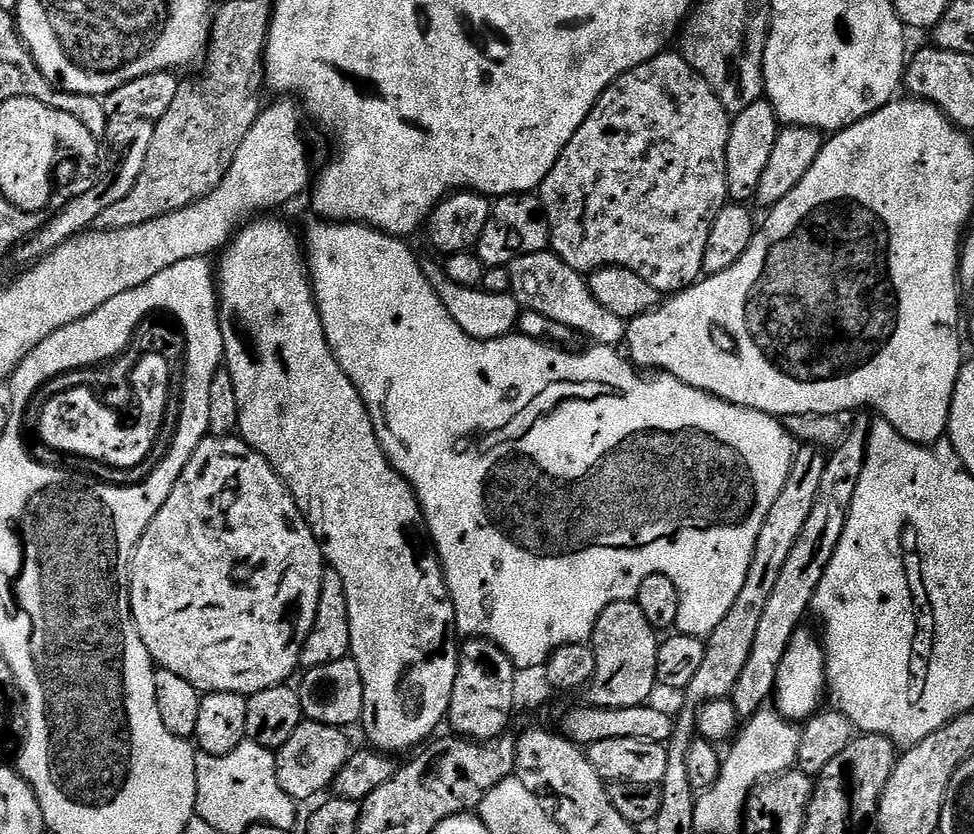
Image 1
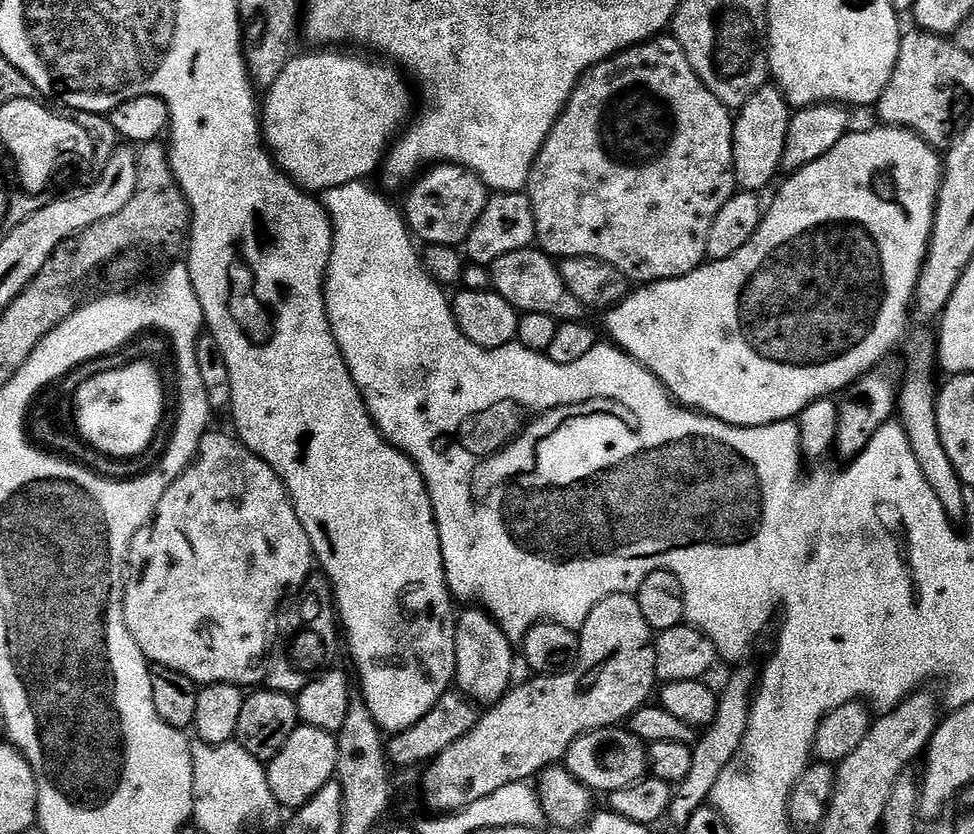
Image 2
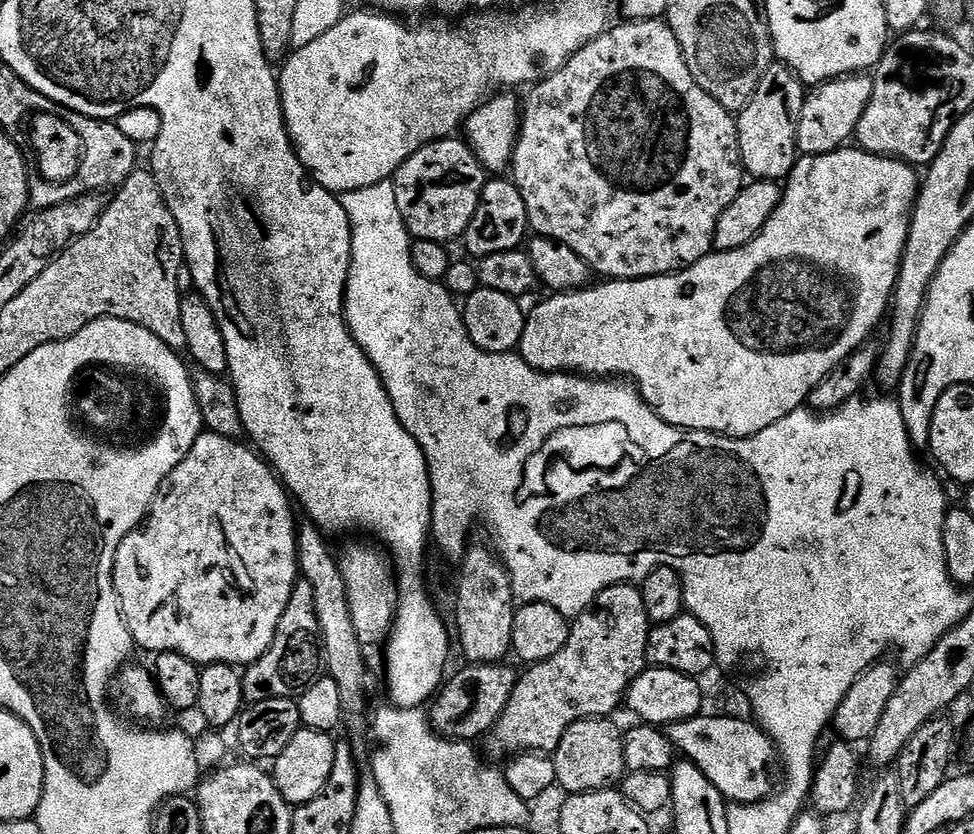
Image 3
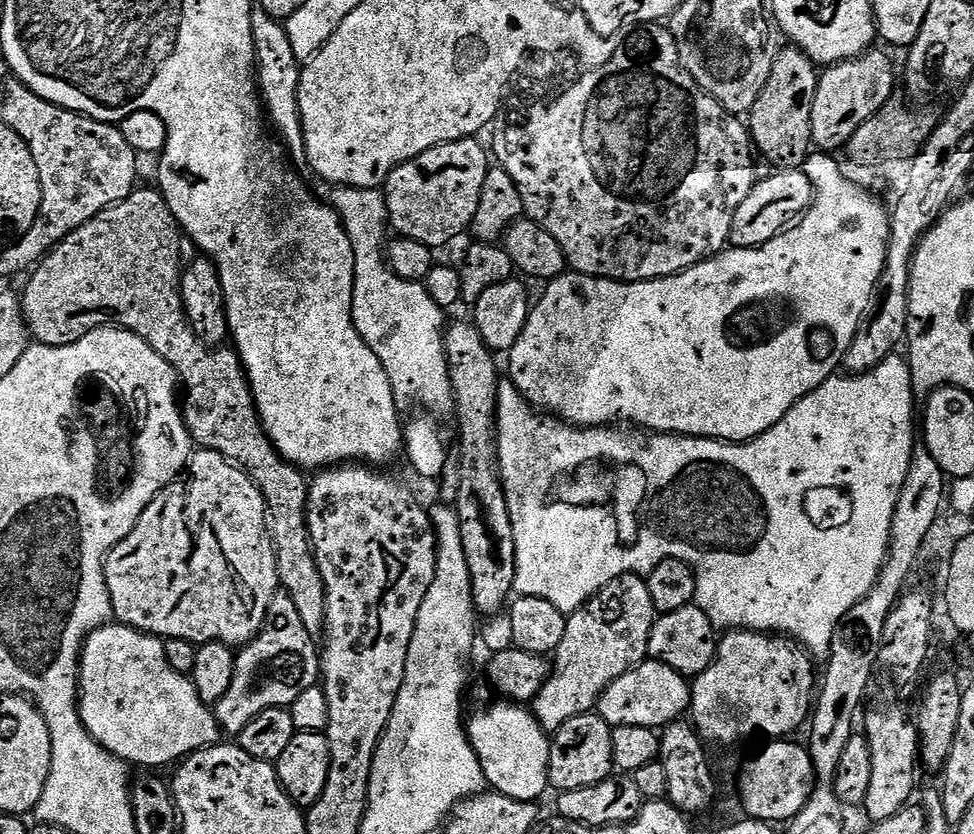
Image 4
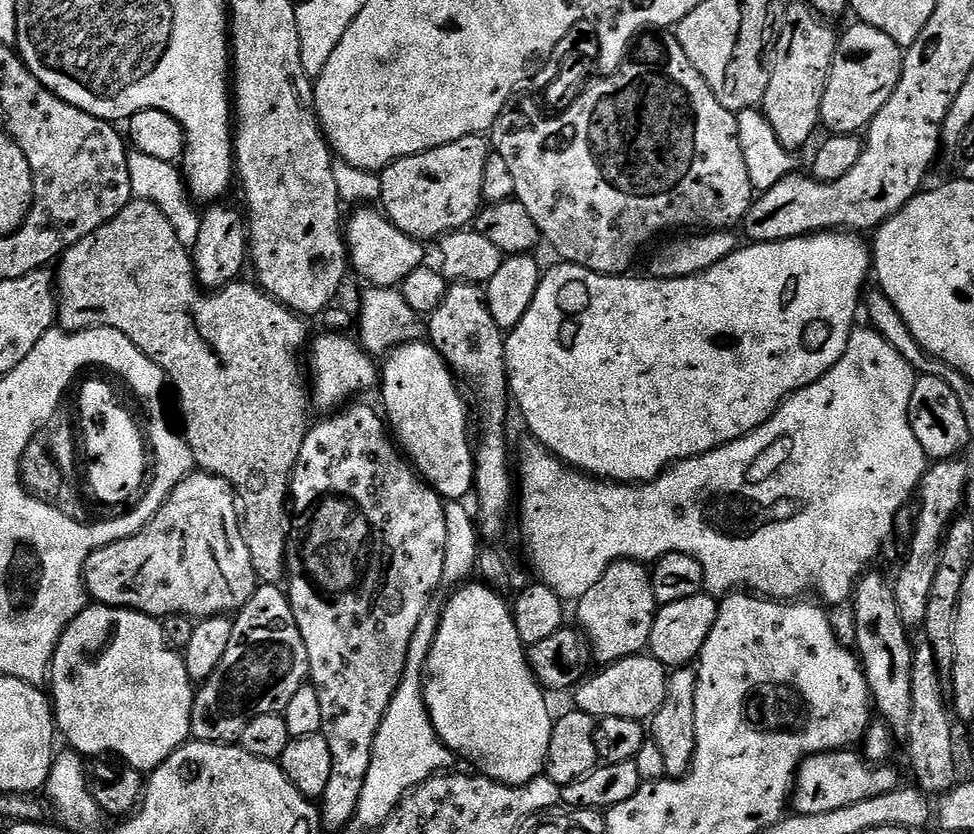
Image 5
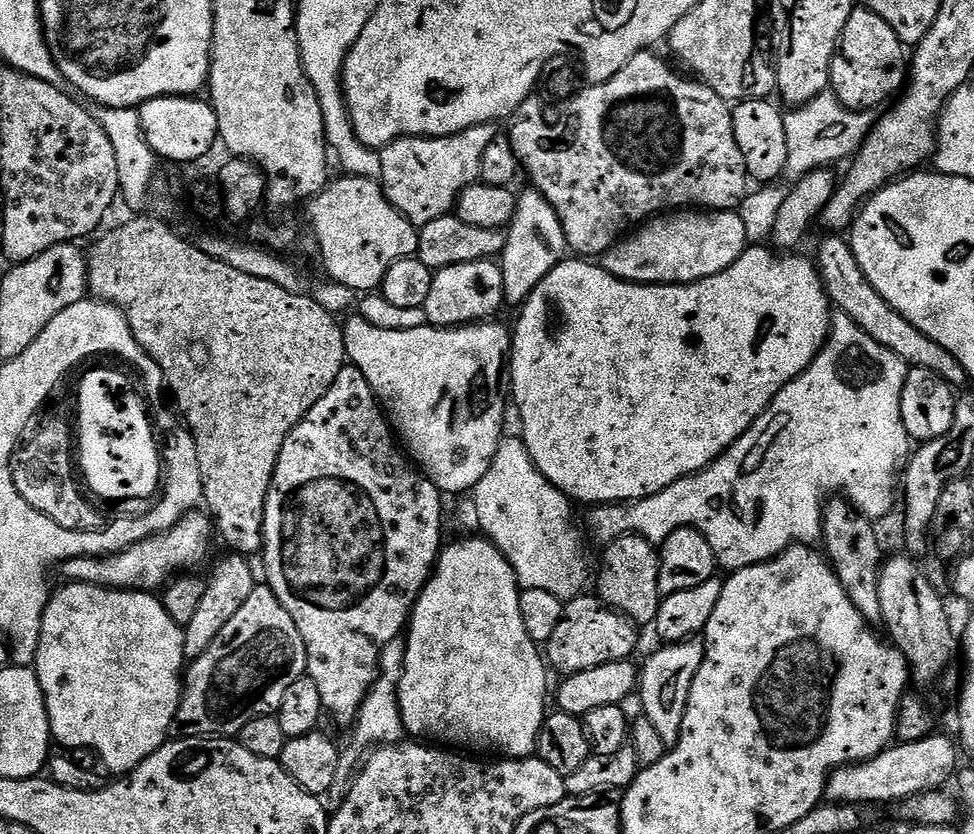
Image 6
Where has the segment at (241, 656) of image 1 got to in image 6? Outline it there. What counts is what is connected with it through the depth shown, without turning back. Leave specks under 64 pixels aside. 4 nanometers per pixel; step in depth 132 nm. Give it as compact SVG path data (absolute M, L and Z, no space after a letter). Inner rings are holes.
M193 510L187 516L183 516L168 532L162 532L159 536L151 536L138 544L131 544L123 552L117 552L111 556L79 556L70 558L59 565L58 572L65 577L65 581L73 584L97 584L100 588L123 588L133 592L155 593L163 589L177 574L185 570L192 570L195 564L200 564L208 556L208 547L214 540L214 524L203 511Z

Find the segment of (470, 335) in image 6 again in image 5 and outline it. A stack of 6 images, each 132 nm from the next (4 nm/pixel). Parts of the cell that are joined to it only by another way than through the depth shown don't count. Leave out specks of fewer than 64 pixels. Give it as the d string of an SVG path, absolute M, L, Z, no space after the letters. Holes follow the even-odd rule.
M427 342L401 344L387 353L385 364L378 376L378 393L384 399L383 415L390 425L391 435L402 449L421 480L430 485L447 501L463 501L467 492L473 491L472 482L476 473L474 440L468 437L468 420L470 424L470 404L464 401L460 393L461 385L446 361L436 353L436 349Z

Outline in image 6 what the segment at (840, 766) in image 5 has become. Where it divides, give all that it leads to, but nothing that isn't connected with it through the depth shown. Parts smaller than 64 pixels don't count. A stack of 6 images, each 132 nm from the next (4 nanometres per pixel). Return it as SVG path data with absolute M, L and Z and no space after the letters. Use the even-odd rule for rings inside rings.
M933 734L922 738L918 742L909 744L897 743L889 746L884 752L879 752L873 760L863 760L861 764L848 764L844 768L838 768L828 777L827 799L833 804L851 804L853 806L865 806L864 804L892 804L902 800L908 800L923 792L940 790L944 784L957 771L956 752L958 756L958 744L955 739L948 736Z

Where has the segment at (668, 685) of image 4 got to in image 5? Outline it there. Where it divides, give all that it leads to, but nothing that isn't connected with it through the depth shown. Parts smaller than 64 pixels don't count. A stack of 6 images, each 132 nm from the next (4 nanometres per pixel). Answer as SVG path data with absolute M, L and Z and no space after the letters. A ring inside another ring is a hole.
M650 654L619 660L616 664L601 667L599 671L597 676L589 675L575 689L575 707L581 712L597 718L605 716L606 718L634 718L647 721L655 716L666 698L669 673L664 665L657 662Z

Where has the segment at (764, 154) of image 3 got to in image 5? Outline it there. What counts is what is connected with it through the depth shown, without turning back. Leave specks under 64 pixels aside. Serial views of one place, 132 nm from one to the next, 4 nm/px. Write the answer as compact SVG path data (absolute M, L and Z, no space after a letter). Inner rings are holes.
M811 3L792 4L784 12L780 20L780 33L776 36L776 49L770 52L770 67L768 70L768 85L764 95L762 111L777 134L778 142L789 153L796 151L815 134L816 128L821 127L820 107L826 90L828 75L832 69L832 59L836 56L837 33L832 33L831 23L825 22L818 15Z

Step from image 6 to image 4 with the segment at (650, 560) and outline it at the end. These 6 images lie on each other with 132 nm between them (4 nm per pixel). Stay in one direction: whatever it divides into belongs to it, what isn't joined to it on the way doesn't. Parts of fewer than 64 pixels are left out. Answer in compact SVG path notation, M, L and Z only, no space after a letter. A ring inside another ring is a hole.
M629 574L614 578L614 582L607 584L597 596L568 616L566 634L562 634L562 642L556 648L552 660L552 675L542 686L542 690L538 690L535 700L530 704L532 715L544 727L545 732L554 734L563 724L570 722L570 718L578 718L593 711L599 705L600 695L615 680L649 659L650 630L657 615L654 602L650 598L647 579L640 574Z

